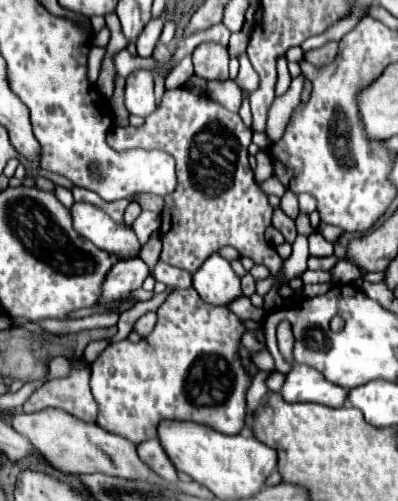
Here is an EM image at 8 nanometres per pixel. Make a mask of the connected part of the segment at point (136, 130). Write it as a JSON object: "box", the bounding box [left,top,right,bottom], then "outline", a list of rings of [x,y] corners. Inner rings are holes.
{"box":[107,87,283,273],"outline":[[[183,87],[175,91],[165,91],[159,109],[153,115],[149,115],[141,127],[113,127],[109,131],[107,143],[113,145],[115,151],[125,151],[133,147],[161,149],[173,155],[177,161],[177,189],[165,197],[165,209],[161,213],[161,229],[159,229],[163,241],[161,261],[185,269],[189,273],[195,273],[213,251],[231,245],[243,257],[251,257],[257,265],[269,267],[271,273],[277,273],[281,269],[283,259],[265,241],[265,229],[271,225],[273,207],[257,187],[253,171],[247,163],[247,147],[251,145],[251,137],[253,131],[241,121],[239,113],[225,109],[219,101],[211,99],[205,93],[195,93]]]}

